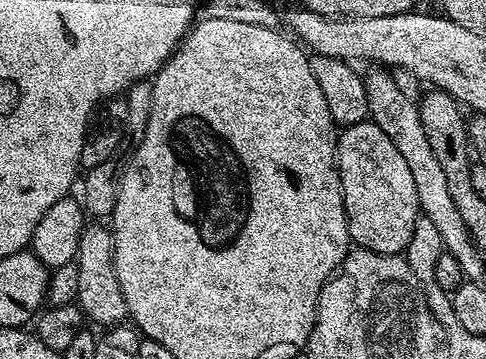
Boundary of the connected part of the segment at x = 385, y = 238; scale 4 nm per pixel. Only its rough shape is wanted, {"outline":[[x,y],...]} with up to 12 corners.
{"outline":[[364,121],[335,158],[355,247],[403,255],[421,217],[413,173]]}

